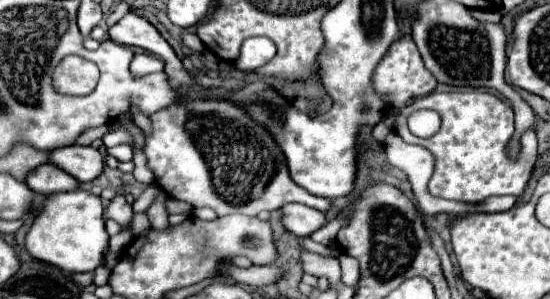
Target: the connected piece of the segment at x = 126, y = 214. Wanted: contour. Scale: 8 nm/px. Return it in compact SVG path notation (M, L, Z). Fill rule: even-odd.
M118 193L118 195L112 199L110 207L106 209L106 217L112 217L114 221L118 221L120 227L122 227L122 231L130 229L134 213L132 213L132 205L126 203L126 199L124 199L122 193Z

